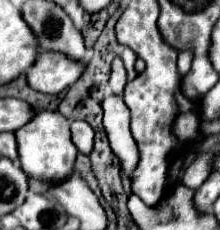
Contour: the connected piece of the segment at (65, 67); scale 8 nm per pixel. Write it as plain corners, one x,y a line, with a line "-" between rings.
39,52
35,64
25,72
27,84
45,94
59,94
71,86
83,72
85,64
69,60
59,52

